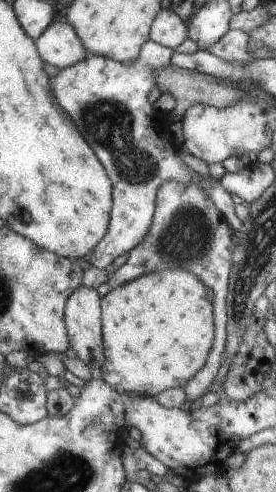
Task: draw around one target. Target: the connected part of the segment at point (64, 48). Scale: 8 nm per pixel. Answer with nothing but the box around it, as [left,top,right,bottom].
[35,16,89,69]

